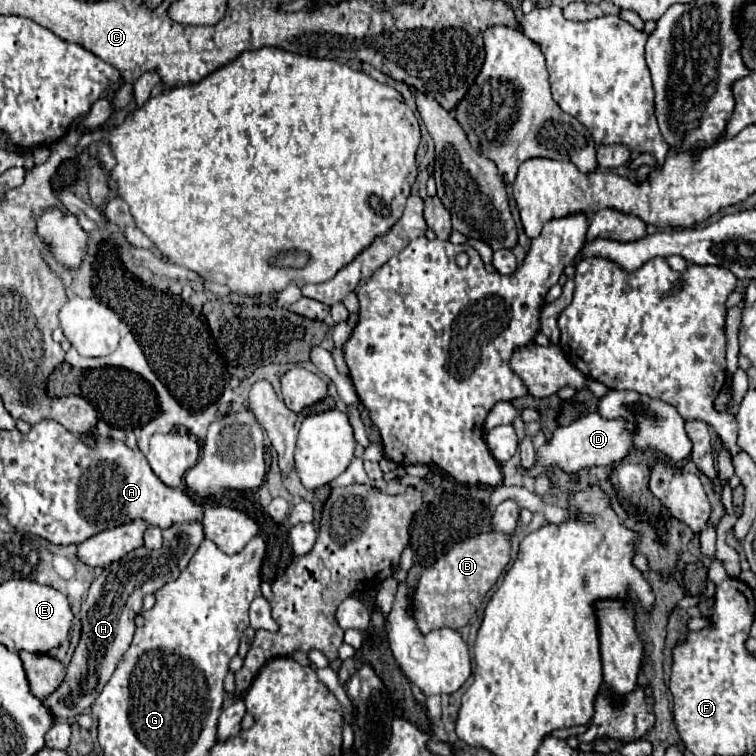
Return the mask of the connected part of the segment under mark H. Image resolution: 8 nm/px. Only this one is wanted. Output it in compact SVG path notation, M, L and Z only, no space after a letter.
M202 523L172 525L170 529L164 531L164 545L158 551L146 551L144 547L138 547L130 551L124 559L104 567L102 575L92 581L90 591L80 609L82 621L80 643L74 649L74 655L66 667L66 677L62 685L44 701L54 713L54 717L74 719L96 701L98 693L114 673L118 661L122 659L124 651L128 649L134 637L136 631L134 619L142 609L142 597L146 593L158 591L168 581L174 581L180 575L180 571L188 565L190 557L194 555L202 539L204 539Z

